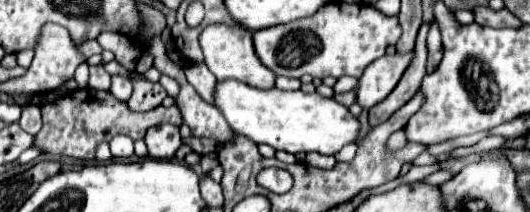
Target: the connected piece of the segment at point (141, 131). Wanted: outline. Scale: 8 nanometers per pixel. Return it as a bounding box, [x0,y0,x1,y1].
[34,89,182,161]

